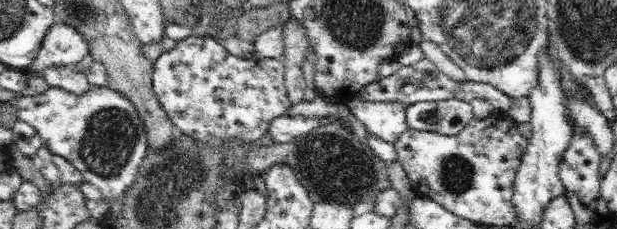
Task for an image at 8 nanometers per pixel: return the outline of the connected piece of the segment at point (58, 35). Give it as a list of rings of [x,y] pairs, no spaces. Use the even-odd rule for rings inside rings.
[[[55,20],[41,42],[29,73],[40,75],[49,66],[73,67],[89,53],[89,44],[77,28]]]

